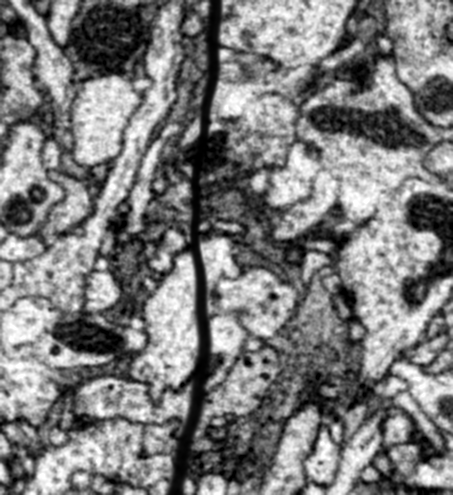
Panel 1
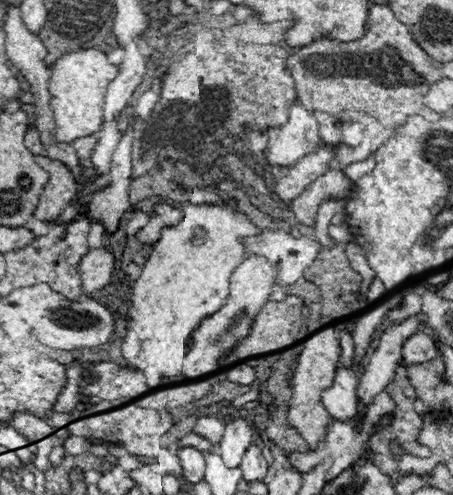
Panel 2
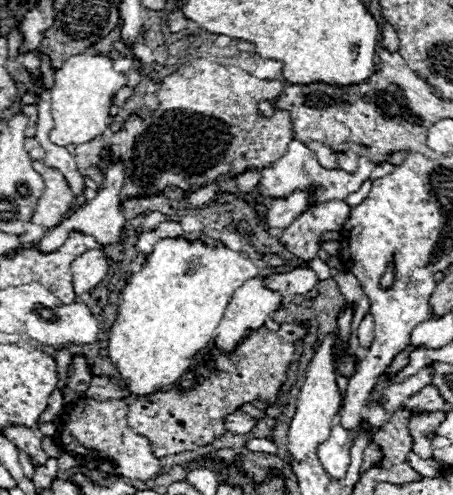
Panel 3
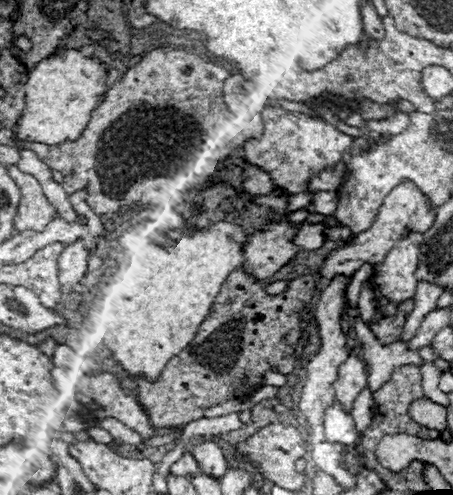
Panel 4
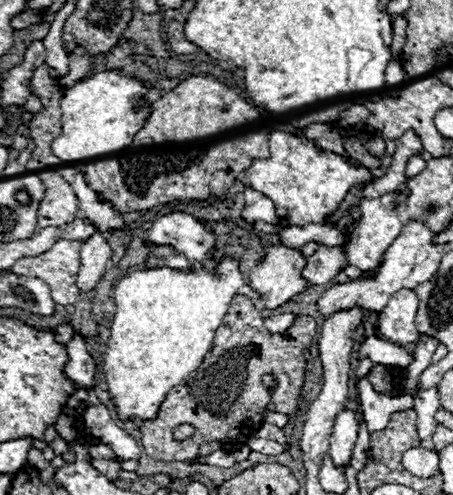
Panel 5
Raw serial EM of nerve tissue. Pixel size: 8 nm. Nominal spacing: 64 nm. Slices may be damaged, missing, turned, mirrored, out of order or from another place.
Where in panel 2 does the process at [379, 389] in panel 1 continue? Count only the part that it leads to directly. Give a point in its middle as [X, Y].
[411, 304]

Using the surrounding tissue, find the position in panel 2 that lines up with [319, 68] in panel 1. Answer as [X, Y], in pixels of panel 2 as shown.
[312, 11]

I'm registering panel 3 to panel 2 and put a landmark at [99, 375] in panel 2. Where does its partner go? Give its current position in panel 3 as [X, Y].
[86, 375]

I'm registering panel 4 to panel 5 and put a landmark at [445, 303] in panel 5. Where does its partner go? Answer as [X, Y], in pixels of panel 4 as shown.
[443, 257]

